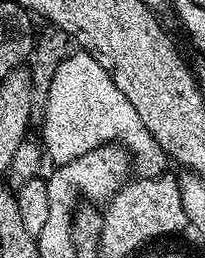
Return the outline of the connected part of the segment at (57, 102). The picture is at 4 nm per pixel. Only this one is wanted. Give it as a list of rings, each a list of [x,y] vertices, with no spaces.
[[[82,49],[76,52],[76,55],[75,52],[68,54],[67,58],[61,61],[57,73],[53,73],[53,85],[49,85],[49,101],[45,105],[41,120],[43,126],[41,143],[45,148],[46,158],[48,160],[51,158],[52,164],[62,165],[98,147],[118,145],[133,156],[133,171],[136,176],[153,179],[164,174],[168,170],[169,156],[161,149],[153,133],[145,127],[141,117],[137,117],[137,109],[129,105],[125,93],[117,89],[111,74],[92,55],[88,55]]]

